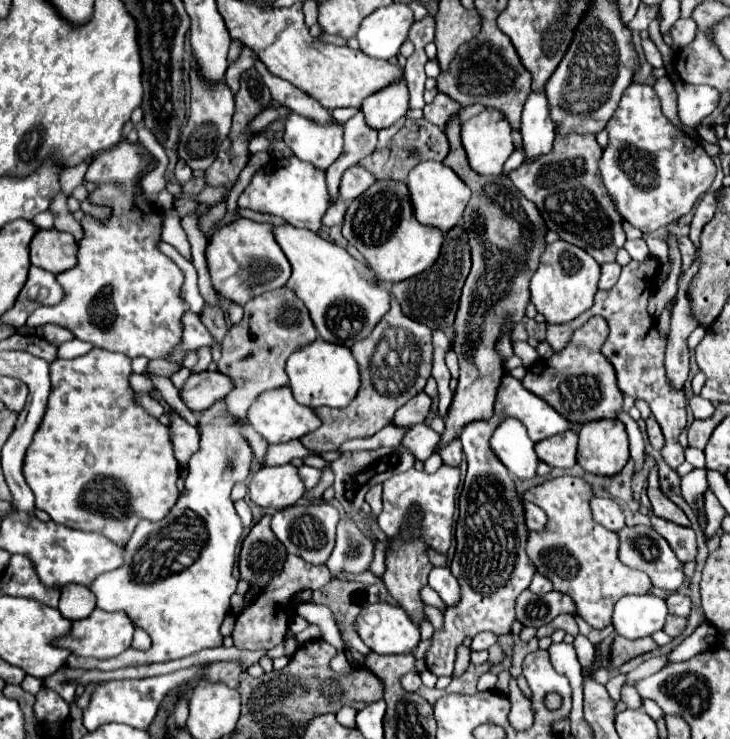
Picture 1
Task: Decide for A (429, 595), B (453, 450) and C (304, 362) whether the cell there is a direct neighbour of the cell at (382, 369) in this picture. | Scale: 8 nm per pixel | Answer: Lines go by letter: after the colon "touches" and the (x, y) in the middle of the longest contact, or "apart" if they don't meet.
A: apart
B: apart
C: touches (357, 390)

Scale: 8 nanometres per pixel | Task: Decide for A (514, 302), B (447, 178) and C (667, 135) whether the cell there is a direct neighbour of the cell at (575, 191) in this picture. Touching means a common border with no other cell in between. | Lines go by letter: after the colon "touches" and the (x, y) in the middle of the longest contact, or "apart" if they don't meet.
A: touches (528, 199)
B: apart
C: touches (607, 188)

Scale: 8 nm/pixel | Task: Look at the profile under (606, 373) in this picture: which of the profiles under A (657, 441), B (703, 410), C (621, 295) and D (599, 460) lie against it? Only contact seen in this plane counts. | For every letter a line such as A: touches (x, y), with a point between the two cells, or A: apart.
A: apart
B: apart
C: touches (601, 347)
D: touches (596, 419)

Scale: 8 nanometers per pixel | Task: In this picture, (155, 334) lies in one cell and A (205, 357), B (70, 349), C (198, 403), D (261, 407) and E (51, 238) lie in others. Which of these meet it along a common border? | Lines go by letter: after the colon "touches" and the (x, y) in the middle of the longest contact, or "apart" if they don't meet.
A: apart
B: touches (84, 341)
C: apart
D: apart
E: touches (76, 260)

